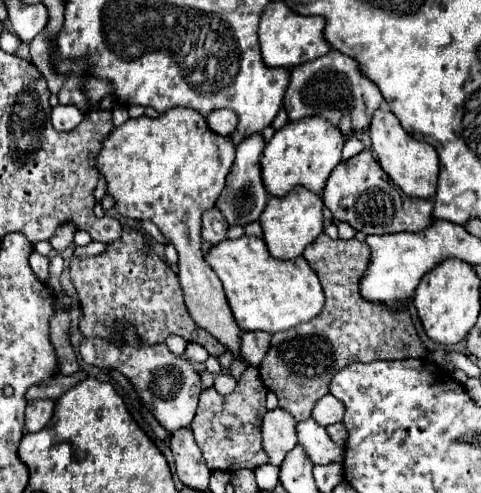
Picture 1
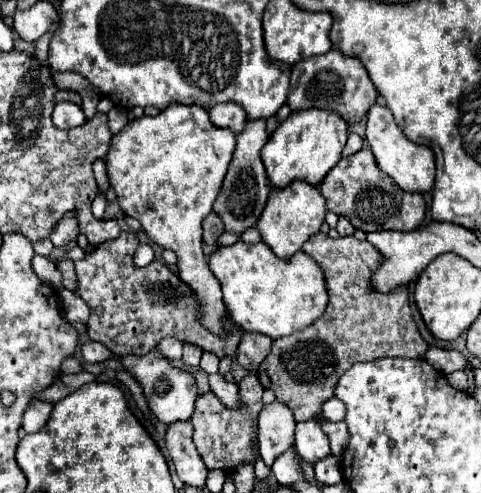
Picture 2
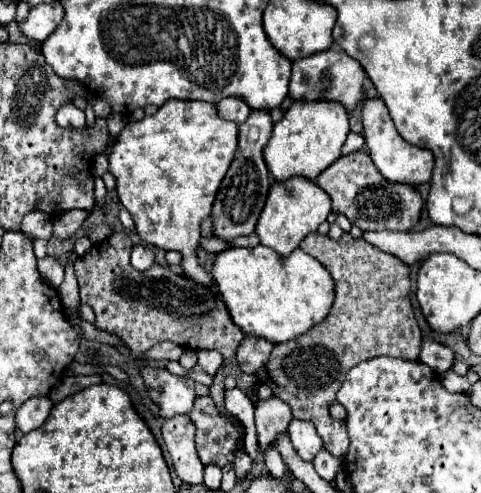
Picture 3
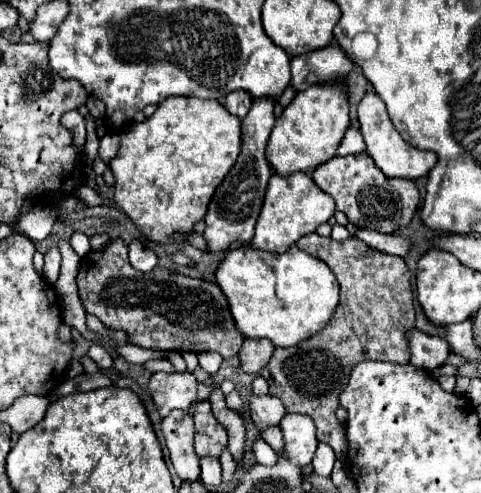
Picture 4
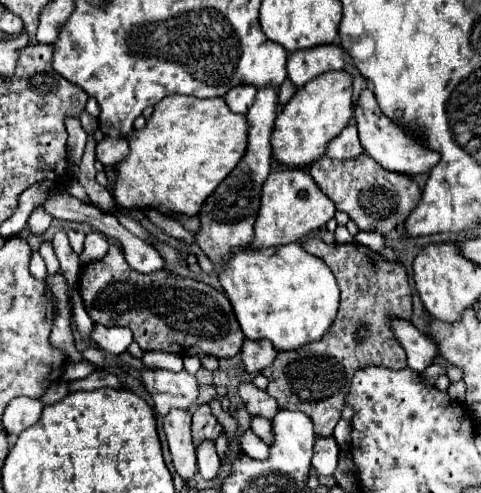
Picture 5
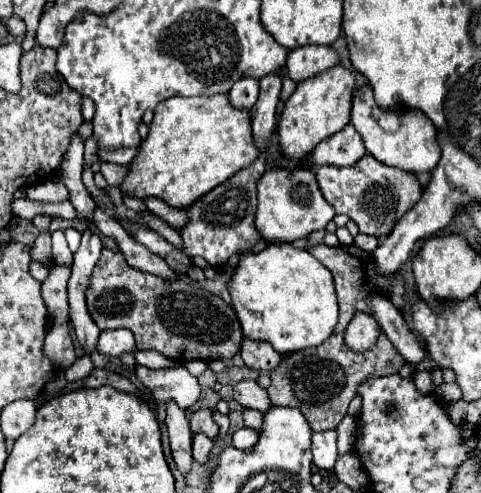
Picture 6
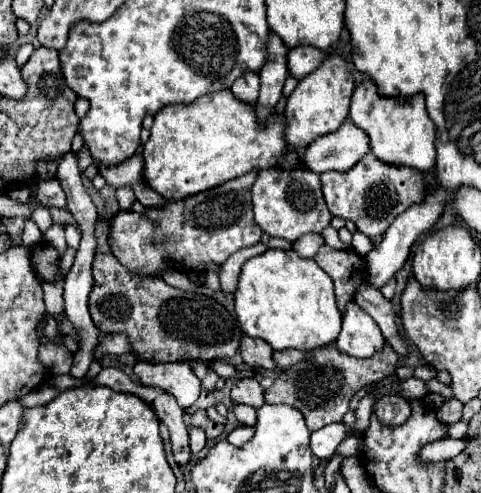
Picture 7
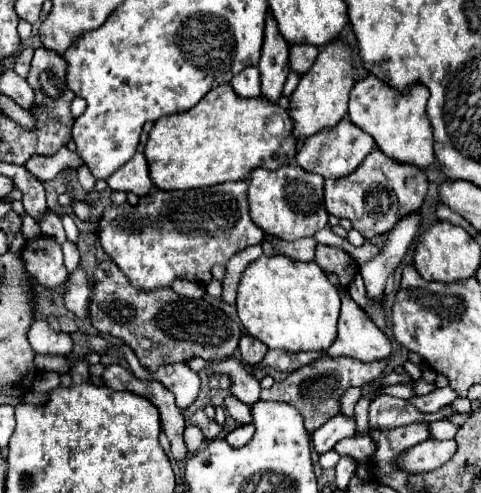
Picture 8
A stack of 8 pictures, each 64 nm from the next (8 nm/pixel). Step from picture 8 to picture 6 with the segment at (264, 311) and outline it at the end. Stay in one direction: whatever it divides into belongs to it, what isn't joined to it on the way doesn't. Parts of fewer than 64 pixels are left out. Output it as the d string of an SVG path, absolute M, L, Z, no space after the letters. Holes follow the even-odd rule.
M270 244L260 254L240 256L234 274L228 278L228 292L232 296L232 306L238 314L244 336L250 340L266 340L280 354L322 344L338 322L338 300L330 270L320 264L308 250L298 250L290 244Z

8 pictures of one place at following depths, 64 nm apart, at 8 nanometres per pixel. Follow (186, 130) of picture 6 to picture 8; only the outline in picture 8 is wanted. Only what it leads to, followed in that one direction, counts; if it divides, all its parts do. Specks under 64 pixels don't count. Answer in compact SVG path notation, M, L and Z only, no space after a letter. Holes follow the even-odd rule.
M222 84L208 92L194 108L168 114L154 122L150 138L144 146L144 156L148 160L150 180L156 188L172 192L172 190L194 190L194 188L208 188L230 180L246 178L254 168L276 170L282 164L294 160L298 148L298 140L292 136L292 120L288 112L278 104L268 104L258 98L240 98L232 90L230 84Z

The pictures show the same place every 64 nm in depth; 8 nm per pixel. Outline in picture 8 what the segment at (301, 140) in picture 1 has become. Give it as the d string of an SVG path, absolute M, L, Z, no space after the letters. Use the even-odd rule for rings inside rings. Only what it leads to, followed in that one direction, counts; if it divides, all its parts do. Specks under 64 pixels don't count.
M334 40L328 44L328 48L322 48L314 66L300 76L298 88L290 96L290 120L292 120L292 134L296 140L306 140L312 134L318 134L320 130L336 126L348 112L348 98L350 90L354 86L354 64L352 64L352 52L346 44L340 40Z

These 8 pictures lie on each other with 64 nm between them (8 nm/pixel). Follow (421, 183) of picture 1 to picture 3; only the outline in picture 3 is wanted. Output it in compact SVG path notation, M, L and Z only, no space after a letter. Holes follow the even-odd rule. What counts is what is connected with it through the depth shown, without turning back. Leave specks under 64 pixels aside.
M368 98L364 102L364 106L362 106L362 122L364 122L366 146L370 150L370 156L372 156L374 164L384 174L384 178L388 178L392 182L400 182L400 184L410 184L410 186L430 182L432 168L434 168L432 152L426 150L426 148L412 146L412 144L402 140L402 136L398 134L392 118L388 114L388 108L386 108L386 104L382 100Z

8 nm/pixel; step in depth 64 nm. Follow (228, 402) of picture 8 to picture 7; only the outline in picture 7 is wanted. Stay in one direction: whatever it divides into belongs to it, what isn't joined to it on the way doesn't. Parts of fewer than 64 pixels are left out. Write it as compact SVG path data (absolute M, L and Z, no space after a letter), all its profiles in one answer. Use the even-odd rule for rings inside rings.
M236 404L236 406L234 406L234 414L236 414L236 418L240 420L240 424L246 424L246 426L254 426L254 424L256 424L256 410L250 408L250 406Z

